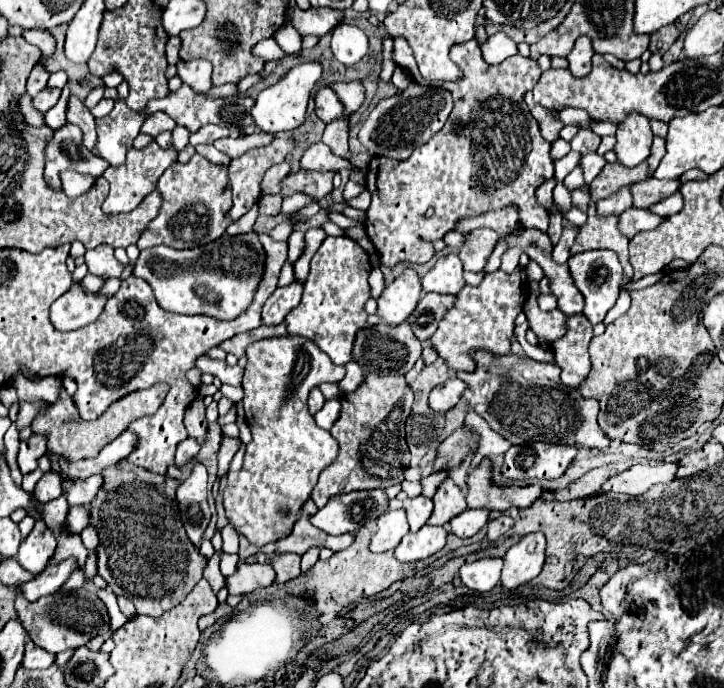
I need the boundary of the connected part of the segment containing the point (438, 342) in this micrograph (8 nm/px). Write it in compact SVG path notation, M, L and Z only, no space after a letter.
M520 268L512 274L502 270L488 272L480 286L464 286L464 290L460 290L456 306L452 306L452 310L442 318L436 334L430 338L430 344L452 372L472 372L476 370L472 352L488 350L494 356L510 354L510 338L516 328L514 320L522 312L524 300L526 284Z

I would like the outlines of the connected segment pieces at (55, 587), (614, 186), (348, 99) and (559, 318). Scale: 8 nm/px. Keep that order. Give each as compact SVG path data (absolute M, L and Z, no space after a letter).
M66 558L54 566L46 566L42 574L38 574L34 580L22 584L22 592L24 596L34 602L38 600L40 596L46 596L46 594L54 594L58 592L64 582L70 578L72 572L76 572L80 566L78 566L78 560L76 558Z
M620 162L606 164L604 170L590 184L590 190L592 190L592 206L594 206L594 202L598 198L612 196L616 190L624 188L624 184L632 184L632 182L646 180L646 178L648 178L648 162L642 162L636 168L620 166Z
M338 82L338 84L332 84L332 90L336 92L336 96L344 102L346 106L346 112L352 112L352 110L358 110L366 98L366 92L364 92L364 86L362 82Z
M534 294L528 296L526 306L524 306L524 314L528 316L530 328L536 332L540 344L550 344L566 333L566 315L558 309L540 312L536 298L538 296L534 296Z

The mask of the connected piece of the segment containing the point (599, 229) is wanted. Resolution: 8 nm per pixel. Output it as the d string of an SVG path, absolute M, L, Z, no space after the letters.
M590 206L588 208L588 222L580 228L570 254L595 249L618 252L623 267L623 279L627 279L627 275L631 275L628 238L618 230L618 218L616 216L612 216L612 218L596 218L596 214L592 214L592 206Z

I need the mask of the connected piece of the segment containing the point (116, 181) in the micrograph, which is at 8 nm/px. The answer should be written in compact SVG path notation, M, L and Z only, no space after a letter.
M150 142L146 148L142 150L136 150L132 148L128 152L128 158L124 162L124 166L112 166L108 168L102 176L108 180L110 184L110 194L108 198L104 200L104 206L102 210L108 212L108 214L118 214L118 212L130 212L134 210L150 192L156 190L156 184L158 184L158 178L172 166L178 162L178 152L174 148L168 148L168 150L162 150L156 142Z

